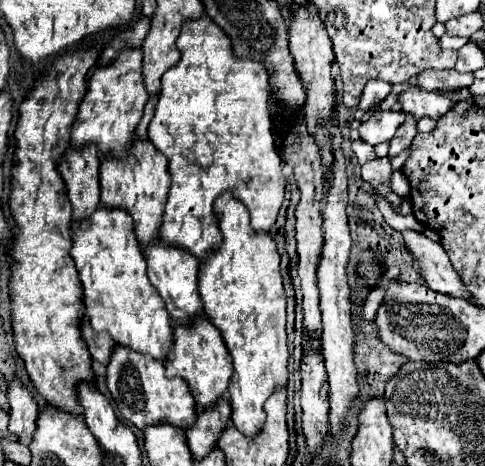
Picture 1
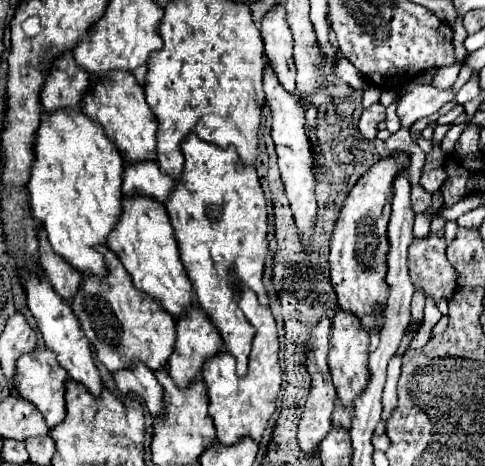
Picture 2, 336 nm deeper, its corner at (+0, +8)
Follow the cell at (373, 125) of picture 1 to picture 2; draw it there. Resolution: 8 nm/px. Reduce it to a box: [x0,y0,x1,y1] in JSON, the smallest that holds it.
[398,82,452,128]

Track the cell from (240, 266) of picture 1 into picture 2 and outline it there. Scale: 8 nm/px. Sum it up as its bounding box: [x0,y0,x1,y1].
[166,136,270,376]

